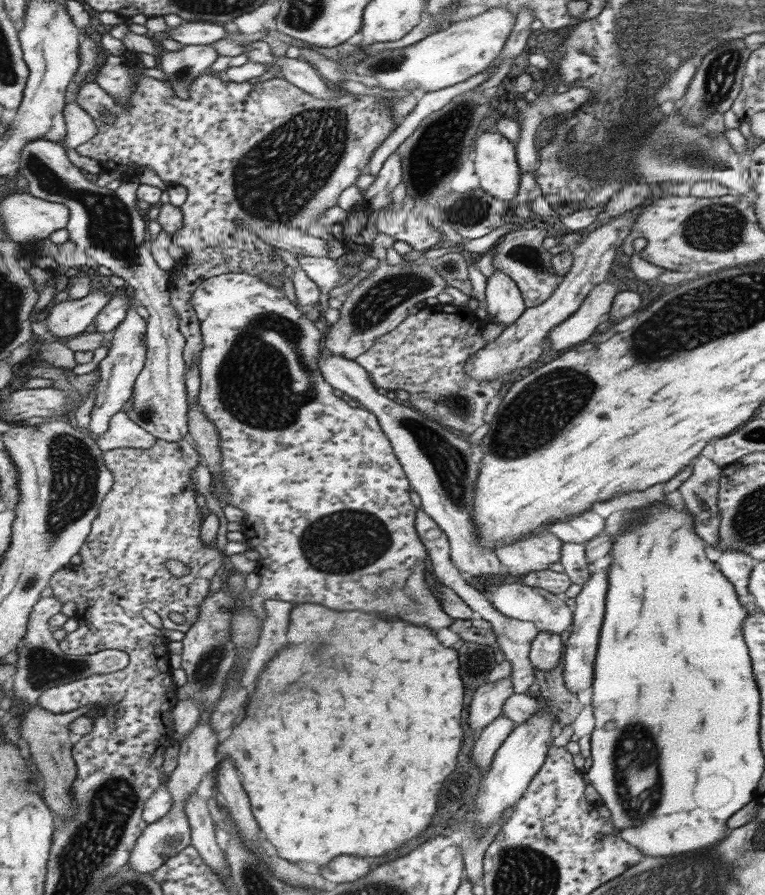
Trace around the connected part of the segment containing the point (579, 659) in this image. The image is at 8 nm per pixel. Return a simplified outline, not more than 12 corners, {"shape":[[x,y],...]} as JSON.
{"shape":[[607,570],[581,585],[563,650],[571,694],[592,686]]}

